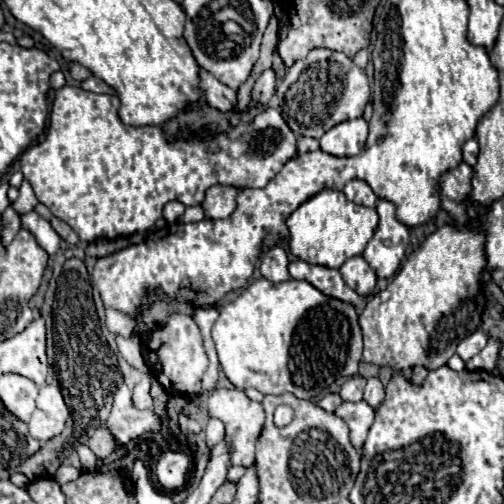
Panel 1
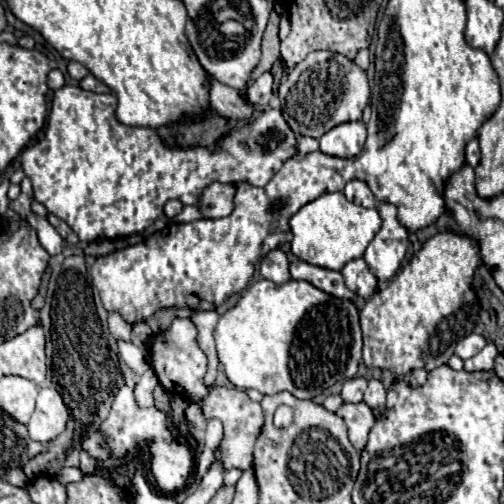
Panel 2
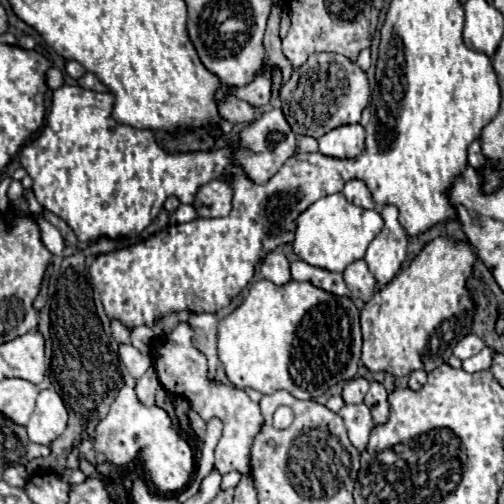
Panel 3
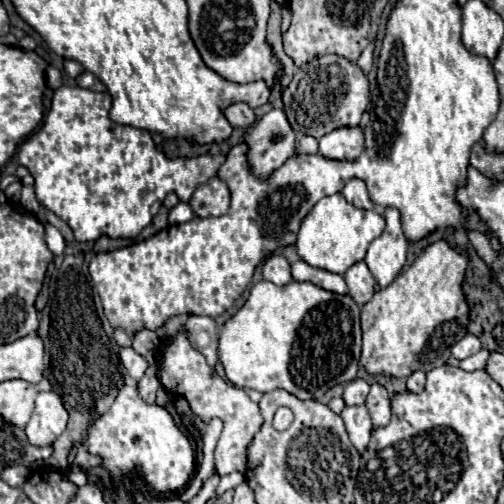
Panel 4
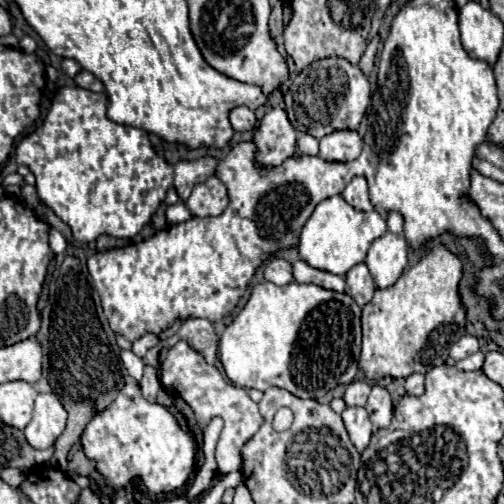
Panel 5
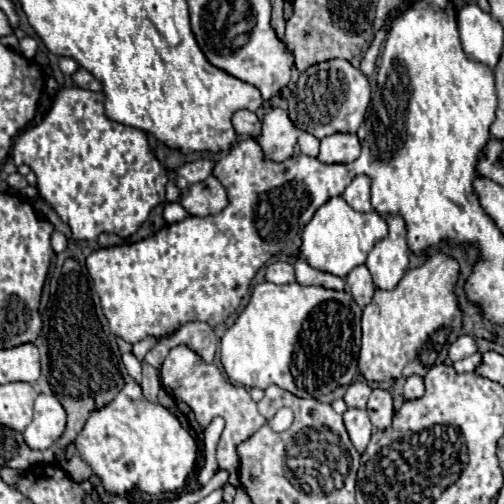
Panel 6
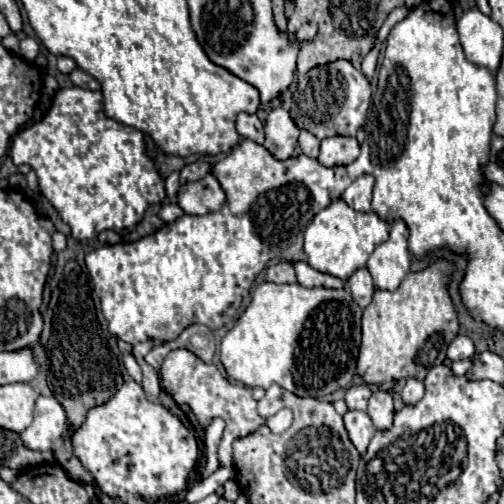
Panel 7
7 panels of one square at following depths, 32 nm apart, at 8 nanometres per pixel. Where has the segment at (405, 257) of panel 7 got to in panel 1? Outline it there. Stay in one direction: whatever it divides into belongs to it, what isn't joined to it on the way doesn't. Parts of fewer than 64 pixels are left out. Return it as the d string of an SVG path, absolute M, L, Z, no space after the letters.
M378 200L376 212L380 216L380 224L362 256L378 278L390 278L406 256L410 236L408 228L396 218L396 206L392 202Z

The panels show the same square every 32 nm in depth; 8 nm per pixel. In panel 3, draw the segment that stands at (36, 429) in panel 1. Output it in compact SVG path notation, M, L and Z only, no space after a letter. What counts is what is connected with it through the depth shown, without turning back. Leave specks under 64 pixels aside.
M42 390L36 398L36 410L26 424L28 438L36 444L50 444L56 440L68 422L68 412L56 390Z

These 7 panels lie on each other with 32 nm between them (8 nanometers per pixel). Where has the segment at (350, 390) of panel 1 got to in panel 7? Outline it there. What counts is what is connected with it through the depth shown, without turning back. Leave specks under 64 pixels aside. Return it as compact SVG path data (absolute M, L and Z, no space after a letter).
M366 384L360 386L352 386L346 390L346 404L350 410L366 410L368 406L368 398L370 398L370 388Z

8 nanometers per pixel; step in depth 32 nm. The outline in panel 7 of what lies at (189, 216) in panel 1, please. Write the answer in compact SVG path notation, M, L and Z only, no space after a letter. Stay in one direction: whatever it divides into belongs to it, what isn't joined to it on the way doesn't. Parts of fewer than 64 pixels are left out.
M164 204L162 208L160 208L160 212L158 212L158 218L162 218L164 222L172 222L172 220L176 220L178 216L182 216L184 212L182 212L182 208L178 206L178 204Z

